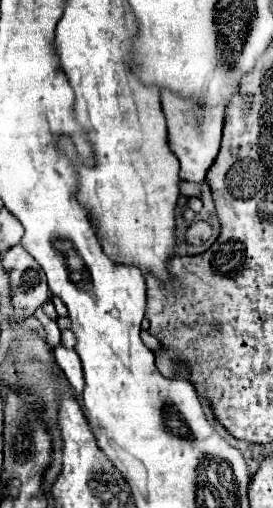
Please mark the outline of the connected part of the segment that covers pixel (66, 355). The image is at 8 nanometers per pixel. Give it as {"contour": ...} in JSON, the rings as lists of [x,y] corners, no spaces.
{"contour":[[[61,343],[53,349],[53,355],[55,355],[55,361],[57,365],[63,369],[65,377],[69,379],[69,383],[73,385],[73,389],[77,393],[83,391],[83,385],[85,385],[85,379],[83,379],[83,373],[81,373],[81,359],[77,357],[77,353],[73,349],[65,349]]]}

